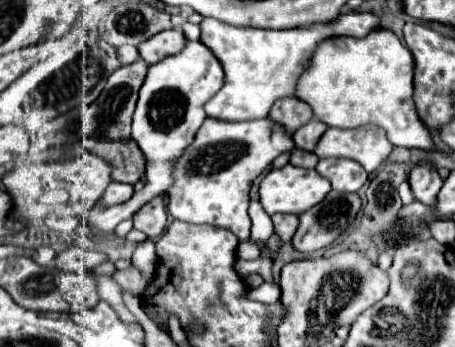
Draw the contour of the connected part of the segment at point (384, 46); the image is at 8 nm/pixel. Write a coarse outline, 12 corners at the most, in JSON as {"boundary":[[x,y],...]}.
{"boundary":[[386,28],[324,40],[296,98],[334,128],[438,150]]}

